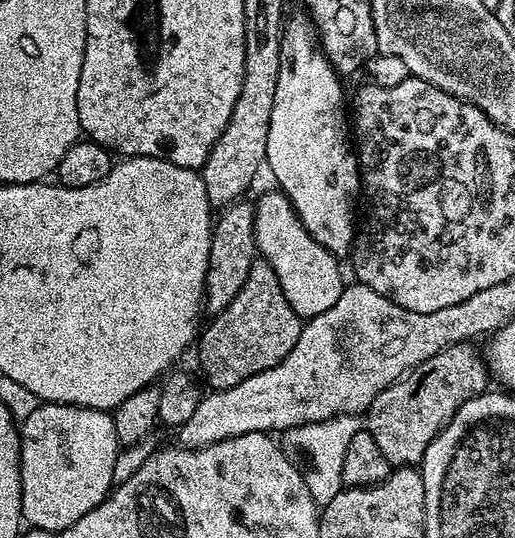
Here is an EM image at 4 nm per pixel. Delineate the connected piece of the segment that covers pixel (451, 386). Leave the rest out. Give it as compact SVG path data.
M457 342L448 350L440 350L375 396L364 415L363 426L375 436L375 444L387 456L390 467L417 466L427 452L427 444L439 436L458 408L477 394L486 393L491 371L482 351L480 354L473 346L476 345Z

